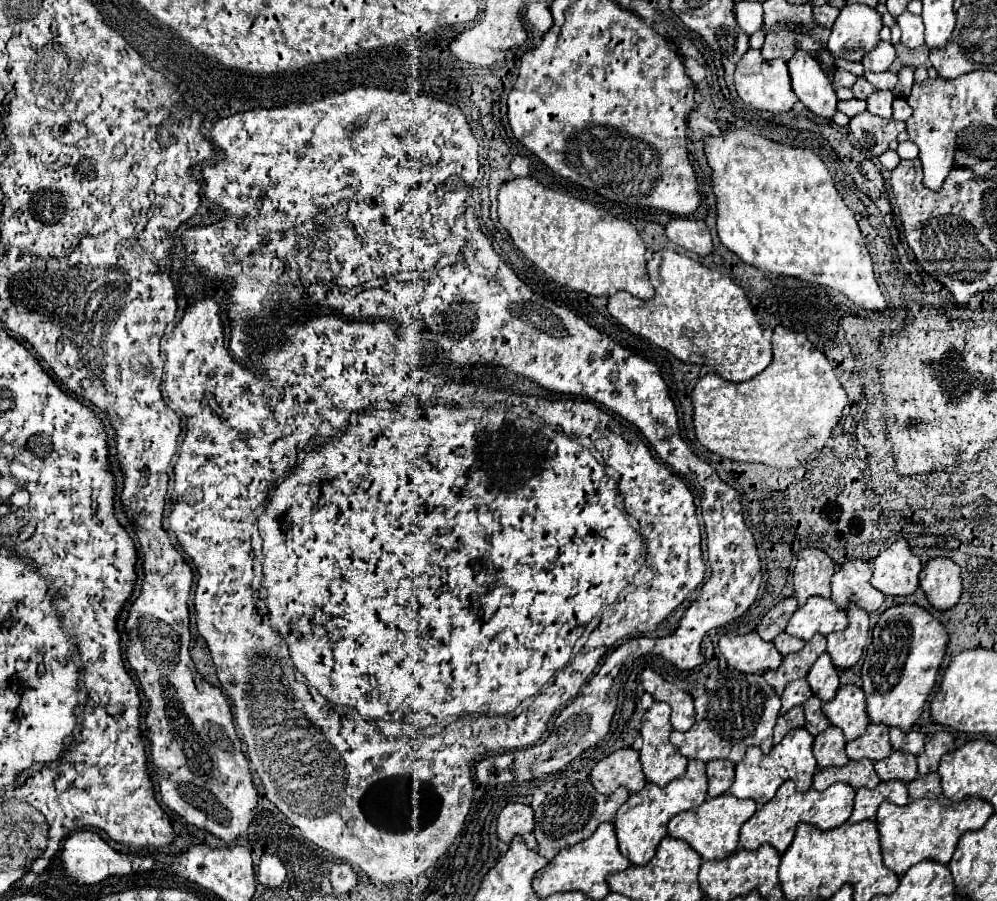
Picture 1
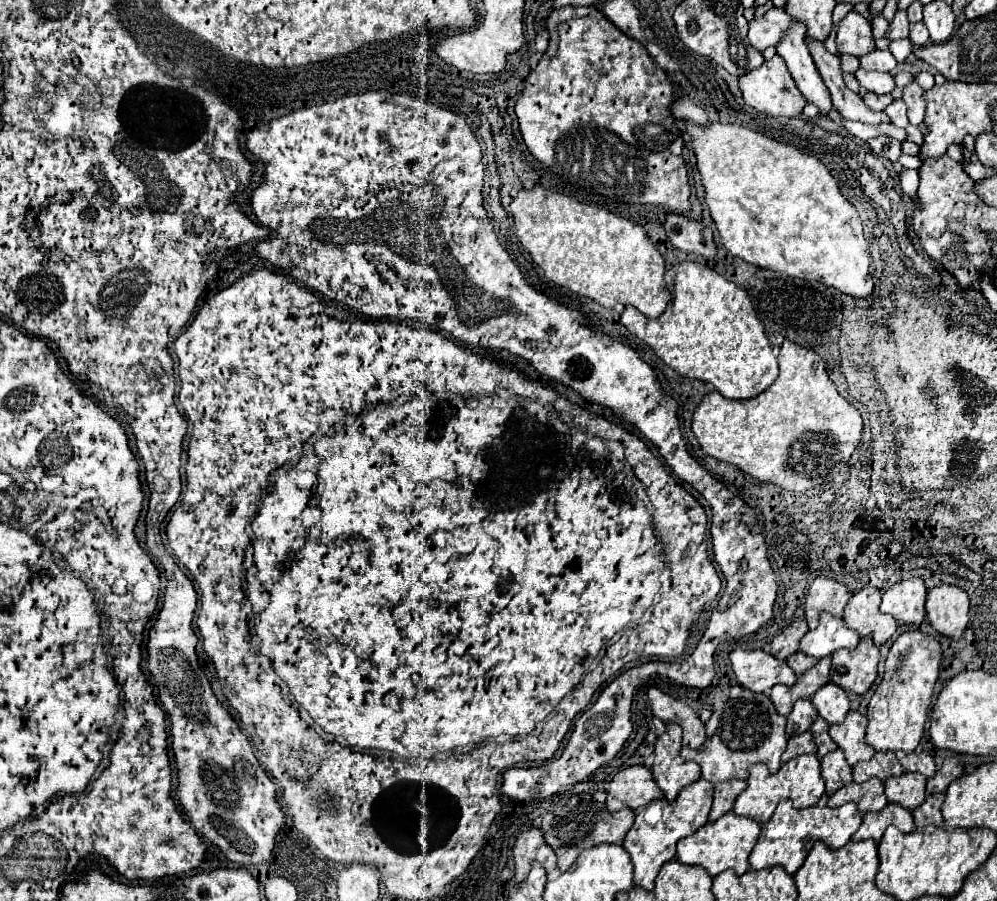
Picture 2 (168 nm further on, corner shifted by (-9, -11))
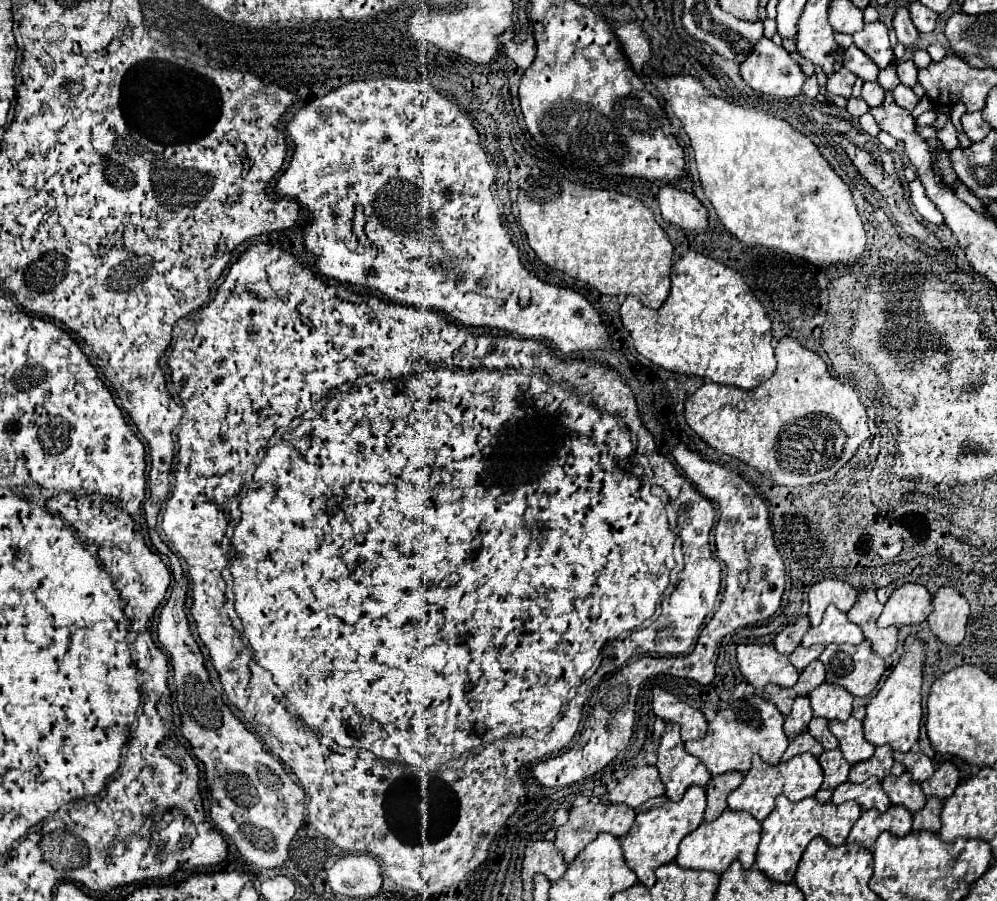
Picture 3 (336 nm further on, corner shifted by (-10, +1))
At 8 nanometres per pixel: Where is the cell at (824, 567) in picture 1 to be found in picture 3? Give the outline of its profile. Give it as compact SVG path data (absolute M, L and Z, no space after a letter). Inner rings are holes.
M822 580L810 588L808 598L810 598L808 618L810 624L814 626L822 622L822 614L828 604L834 604L840 612L848 612L858 600L858 590L842 580Z

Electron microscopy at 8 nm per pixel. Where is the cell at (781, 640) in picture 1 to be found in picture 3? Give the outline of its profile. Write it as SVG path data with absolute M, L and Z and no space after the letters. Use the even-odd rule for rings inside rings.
M798 646L790 656L788 656L788 660L794 664L794 668L798 670L798 672L802 672L810 662L814 662L820 654L822 654L822 646L810 646L810 648L804 648L804 646Z

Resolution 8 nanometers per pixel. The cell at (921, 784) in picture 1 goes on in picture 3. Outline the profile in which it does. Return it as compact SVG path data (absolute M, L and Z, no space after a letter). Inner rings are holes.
M928 798L926 806L914 814L914 824L912 824L912 832L934 832L938 834L940 830L940 810L942 810L942 800L938 798Z

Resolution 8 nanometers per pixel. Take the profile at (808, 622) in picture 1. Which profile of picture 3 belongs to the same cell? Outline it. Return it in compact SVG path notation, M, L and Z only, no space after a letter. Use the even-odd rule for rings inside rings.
M828 606L826 612L824 612L824 620L820 626L812 626L804 640L802 640L802 646L812 646L812 644L822 644L822 646L828 646L828 644L860 644L864 640L862 636L862 630L852 624L846 614L842 614L838 608L834 606Z

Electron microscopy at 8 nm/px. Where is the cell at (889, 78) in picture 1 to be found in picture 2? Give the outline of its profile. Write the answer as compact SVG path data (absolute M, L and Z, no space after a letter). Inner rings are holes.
M859 68L855 72L859 84L873 92L873 94L891 94L891 90L895 88L895 80L891 74L881 74L881 72L865 72L863 68Z

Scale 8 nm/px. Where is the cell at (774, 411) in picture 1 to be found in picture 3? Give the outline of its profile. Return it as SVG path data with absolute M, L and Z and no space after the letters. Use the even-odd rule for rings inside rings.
M782 338L782 340L778 342L778 346L776 346L776 354L778 354L778 368L776 368L774 376L768 378L766 382L762 382L760 386L752 388L752 390L740 390L740 388L736 388L736 386L722 386L722 384L704 384L704 386L700 386L700 388L686 400L686 404L684 404L684 418L686 418L686 424L688 424L710 448L714 448L714 450L718 450L718 452L722 452L722 454L730 454L730 456L734 456L734 458L738 458L738 460L742 460L742 462L754 466L756 470L760 470L760 472L766 474L768 478L778 480L778 486L808 486L808 484L816 484L816 482L828 480L828 478L832 478L832 476L858 452L858 448L870 438L870 430L868 430L868 424L866 424L866 420L868 420L866 408L860 404L860 398L858 398L858 394L854 392L852 386L842 384L840 380L832 378L832 376L828 374L828 368L826 368L826 364L824 364L824 360L822 360L818 354L810 352L808 348L800 346L794 338Z

